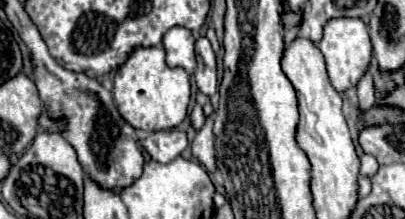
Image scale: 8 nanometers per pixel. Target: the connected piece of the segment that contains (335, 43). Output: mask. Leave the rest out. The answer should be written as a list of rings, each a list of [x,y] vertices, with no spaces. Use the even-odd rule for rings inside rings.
[[[338,17],[338,19],[328,21],[324,25],[324,37],[318,43],[318,49],[326,57],[328,77],[338,93],[342,93],[350,87],[356,87],[358,79],[364,75],[364,71],[372,59],[372,43],[368,37],[368,27],[364,25],[362,19],[352,19],[352,17]]]

